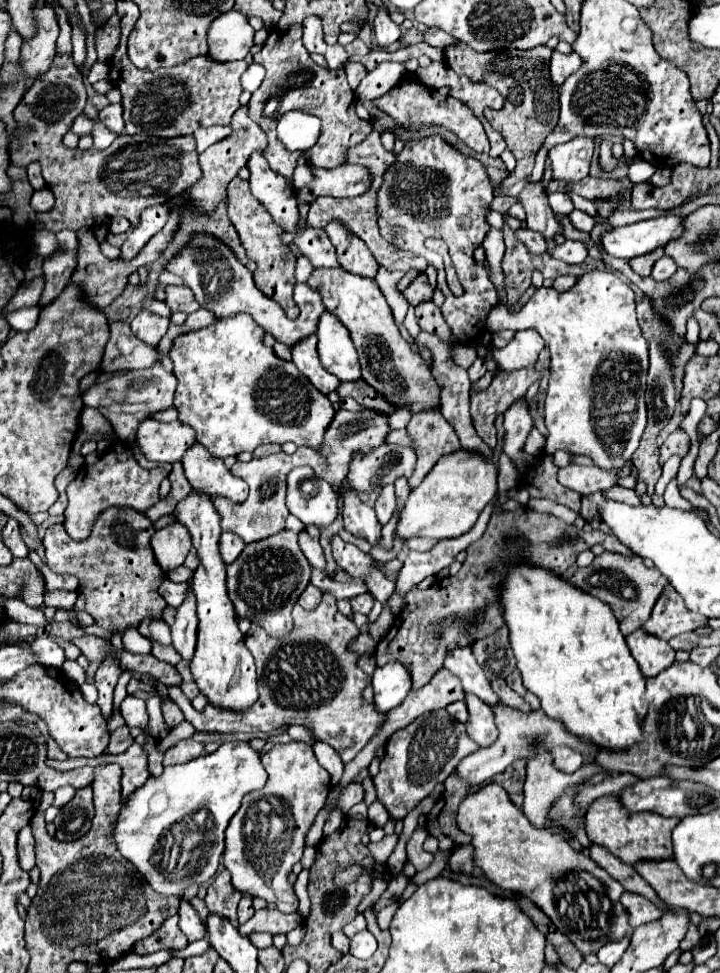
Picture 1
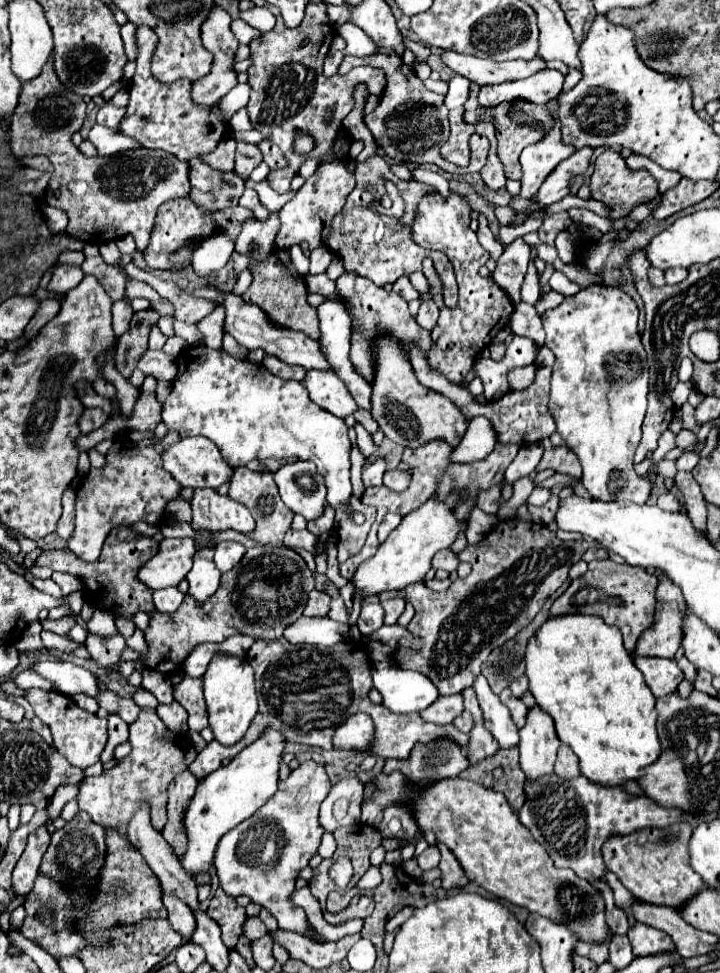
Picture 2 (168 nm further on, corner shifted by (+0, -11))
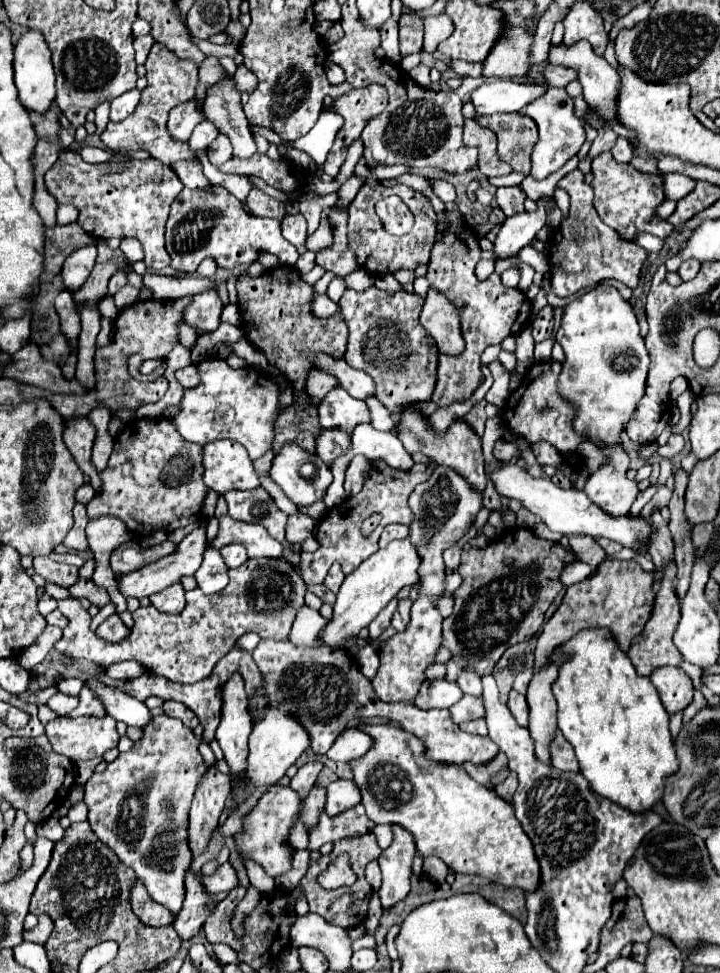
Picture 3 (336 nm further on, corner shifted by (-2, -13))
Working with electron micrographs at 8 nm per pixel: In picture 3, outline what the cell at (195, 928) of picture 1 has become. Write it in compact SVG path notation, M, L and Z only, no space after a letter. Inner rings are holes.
M156 716L152 718L142 732L142 738L134 742L134 746L120 754L114 762L108 764L108 768L100 774L94 774L86 782L86 796L84 804L88 806L88 822L96 836L106 842L118 858L126 866L130 866L138 878L142 878L148 894L168 908L174 916L178 916L184 900L184 872L190 862L190 848L188 848L188 810L190 810L190 798L194 794L194 786L198 784L198 778L206 772L204 758L198 752L198 740L192 730L184 728L182 722L170 716ZM146 784L146 792L138 792L138 786ZM132 802L140 802L142 810L138 816L132 812Z

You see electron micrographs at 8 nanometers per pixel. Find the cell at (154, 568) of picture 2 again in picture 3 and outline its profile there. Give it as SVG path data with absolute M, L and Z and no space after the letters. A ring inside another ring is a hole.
M196 528L192 534L188 534L172 554L152 562L152 564L146 564L144 568L140 570L134 570L130 574L124 574L122 580L120 580L120 592L124 596L134 596L134 598L144 598L144 596L150 596L154 592L160 592L168 586L172 586L174 582L180 582L184 576L192 576L200 564L202 564L202 554L204 554L204 548L206 548L206 528Z

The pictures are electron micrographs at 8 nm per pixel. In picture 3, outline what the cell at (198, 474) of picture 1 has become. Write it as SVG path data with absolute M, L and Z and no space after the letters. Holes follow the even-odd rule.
M224 514L224 516L218 516L218 526L220 526L218 534L212 542L208 542L208 548L220 550L226 544L238 542L238 544L246 546L250 558L282 556L282 544L276 542L274 538L270 538L270 534L258 524L240 522L240 520L234 520L230 514Z

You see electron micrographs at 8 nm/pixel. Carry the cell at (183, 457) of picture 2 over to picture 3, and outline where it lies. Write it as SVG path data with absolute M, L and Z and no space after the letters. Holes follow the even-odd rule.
M216 440L202 448L202 482L206 488L224 494L228 490L252 490L260 480L246 450L234 440Z

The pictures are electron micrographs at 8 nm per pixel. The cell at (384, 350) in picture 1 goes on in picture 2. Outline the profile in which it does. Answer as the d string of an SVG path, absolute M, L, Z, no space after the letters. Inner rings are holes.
M382 336L374 346L376 376L372 384L372 418L392 442L404 448L420 448L432 440L446 440L456 448L470 424L470 420L440 392L424 388L412 370L408 352L392 336Z

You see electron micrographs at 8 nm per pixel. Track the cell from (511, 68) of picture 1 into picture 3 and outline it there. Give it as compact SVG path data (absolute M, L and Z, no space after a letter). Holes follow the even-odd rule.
M518 112L512 114L494 114L488 118L476 116L478 126L488 126L498 136L498 156L502 162L512 166L512 172L530 174L530 150L538 140L536 122L530 116Z

